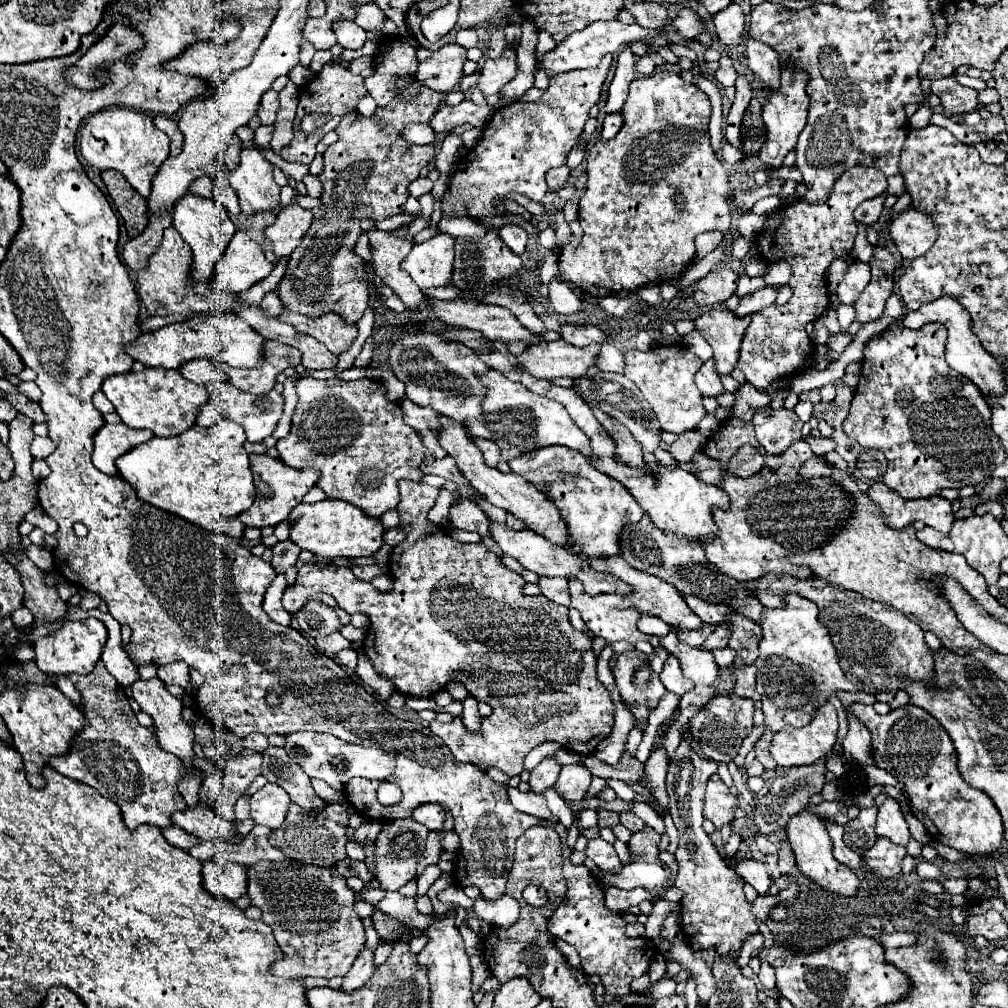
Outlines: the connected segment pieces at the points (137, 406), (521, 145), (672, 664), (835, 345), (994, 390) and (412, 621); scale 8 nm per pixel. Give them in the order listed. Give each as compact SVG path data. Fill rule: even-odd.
M144 369L140 373L112 375L102 383L102 393L112 401L122 423L134 429L150 429L158 437L174 437L196 423L196 415L202 405L210 401L210 393L204 385L186 381L178 371Z
M604 57L600 61L600 65L594 69L562 73L558 77L552 77L550 85L544 91L544 95L540 97L540 101L534 101L534 103L514 101L514 103L498 109L492 115L492 119L486 123L480 141L466 155L462 155L460 165L452 177L452 183L442 197L444 215L456 215L456 217L466 215L466 217L484 221L486 217L500 213L492 203L494 203L498 193L506 193L506 191L518 191L518 193L530 197L532 201L540 201L548 189L546 179L544 179L546 171L552 167L564 165L568 159L568 153L578 143L578 137L584 131L584 123L588 119L588 113L600 99L600 87L608 75L610 63L612 63L612 57Z
M670 655L666 659L666 663L662 667L662 673L660 673L660 681L670 693L674 693L678 697L682 697L686 691L692 689L692 681L684 677L682 667L678 665L678 659L674 655Z
M838 333L838 335L830 335L826 345L828 345L832 351L836 351L836 353L842 353L850 341L852 341L852 337L850 337L848 333Z
M944 295L936 301L930 301L926 305L922 305L916 311L908 311L908 315L904 317L904 325L910 329L918 329L930 321L940 321L946 325L948 329L948 339L946 339L946 361L952 369L956 369L958 373L962 373L964 377L968 377L978 389L986 393L990 393L990 397L998 397L998 393L1002 393L1002 369L1000 363L986 353L986 349L982 349L982 343L978 341L978 337L972 333L970 327L970 315L966 313L966 309L950 295Z
M400 481L398 511L406 541L394 547L390 555L390 573L394 581L390 593L378 591L374 585L356 579L346 567L304 563L298 569L294 585L288 585L284 591L284 609L294 615L302 609L306 599L328 593L336 599L340 609L364 613L370 619L364 651L372 659L376 671L386 675L400 693L432 697L450 681L460 681L472 697L488 703L494 711L482 721L482 733L478 733L478 737L462 729L460 716L450 723L430 722L432 733L436 733L462 763L474 763L482 771L496 767L512 777L522 773L524 757L544 741L556 741L560 747L580 755L593 753L598 743L610 735L616 707L608 689L596 679L596 655L588 635L570 625L568 607L556 605L544 595L522 595L524 579L506 569L500 557L484 543L460 543L448 537L442 527L432 525L426 515L434 507L438 493L436 487L424 483ZM482 665L486 665L486 673L478 673Z

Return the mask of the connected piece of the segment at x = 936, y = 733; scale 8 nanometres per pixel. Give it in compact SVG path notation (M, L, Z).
M856 703L852 713L872 733L876 765L904 779L914 815L926 825L934 841L954 847L966 855L994 855L1000 849L1004 831L996 805L986 793L962 781L956 769L952 739L930 713L920 707L904 705L886 715L878 715L872 705L864 703Z

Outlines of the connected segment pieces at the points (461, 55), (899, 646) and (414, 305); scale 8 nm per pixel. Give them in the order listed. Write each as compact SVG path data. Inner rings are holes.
M456 43L444 45L438 51L418 47L416 79L434 91L448 93L464 77L462 73L464 63L466 63L466 49Z
M768 573L760 579L752 579L742 583L744 591L754 595L764 607L782 605L782 597L786 593L798 593L810 601L814 601L820 609L820 621L830 629L832 641L838 651L840 667L844 675L854 683L858 691L866 693L882 693L896 691L898 679L908 677L914 681L934 681L934 661L932 651L924 643L924 631L912 623L906 615L898 613L894 607L876 603L872 599L862 597L860 593L852 593L824 579L796 579L790 575L774 575Z
M408 225L396 229L398 235L390 231L378 231L376 227L372 227L368 231L368 237L372 245L372 265L376 277L390 285L398 293L398 297L402 297L404 305L410 311L416 311L424 301L424 293L412 281L412 277L400 269L400 261L404 261L404 257L410 253L414 239L414 235L406 231L406 227Z

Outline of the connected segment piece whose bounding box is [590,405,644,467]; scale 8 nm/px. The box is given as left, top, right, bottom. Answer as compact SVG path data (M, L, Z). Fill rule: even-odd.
M590 405L596 419L600 421L602 427L608 429L608 433L614 437L616 441L616 453L620 461L626 461L628 465L634 467L642 467L644 465L644 457L642 457L642 445L632 437L632 433L628 431L628 427L624 427L622 423L618 423L614 417L608 417L606 413L602 413L596 405Z

